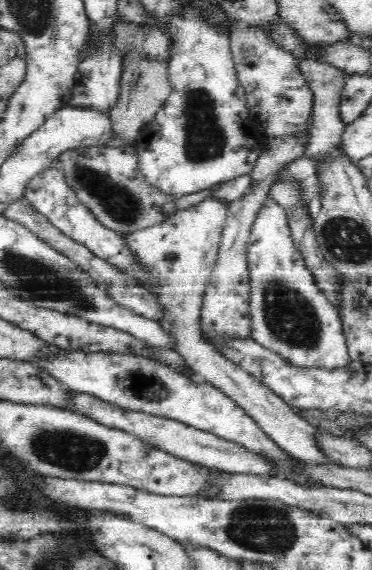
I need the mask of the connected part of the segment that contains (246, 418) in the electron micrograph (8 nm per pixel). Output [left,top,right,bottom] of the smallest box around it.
[23,343,335,490]

